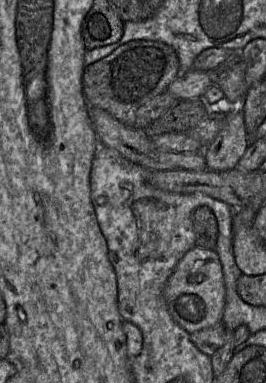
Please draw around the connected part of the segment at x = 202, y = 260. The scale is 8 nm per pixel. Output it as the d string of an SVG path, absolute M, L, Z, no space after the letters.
M197 246L189 250L169 277L164 296L171 316L189 334L220 324L225 308L225 284L216 251Z

